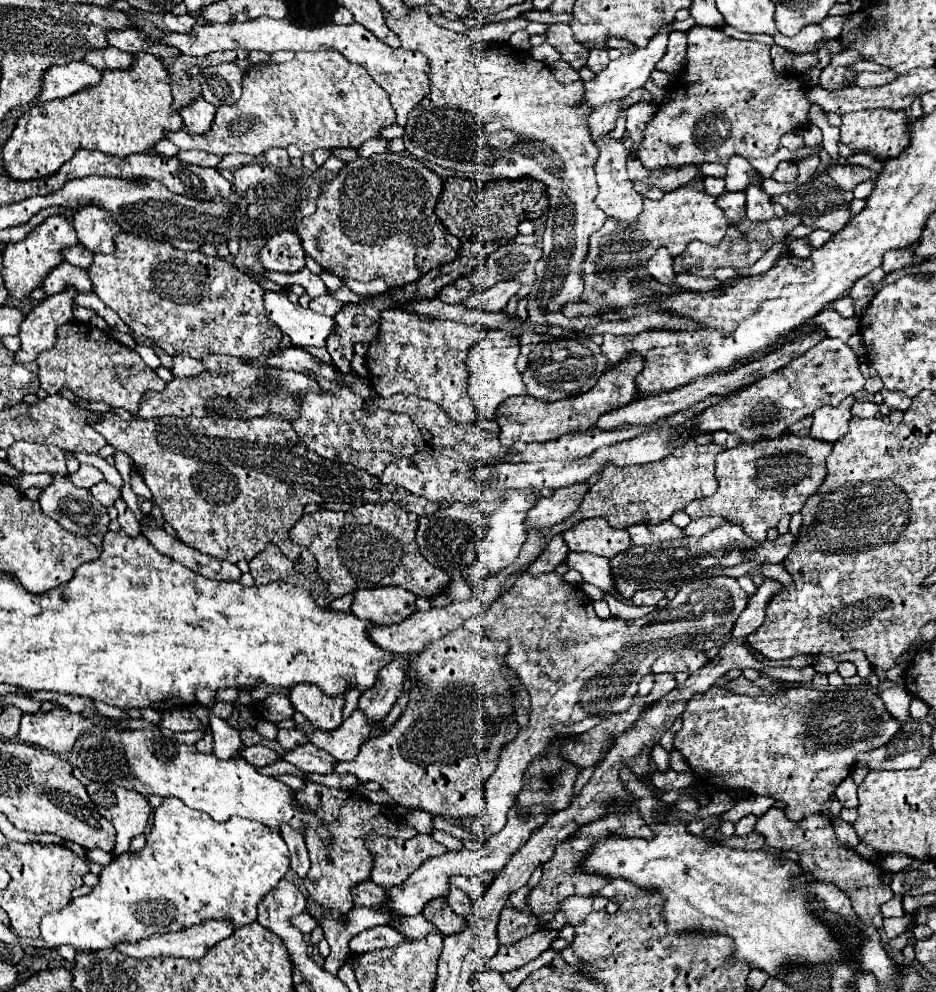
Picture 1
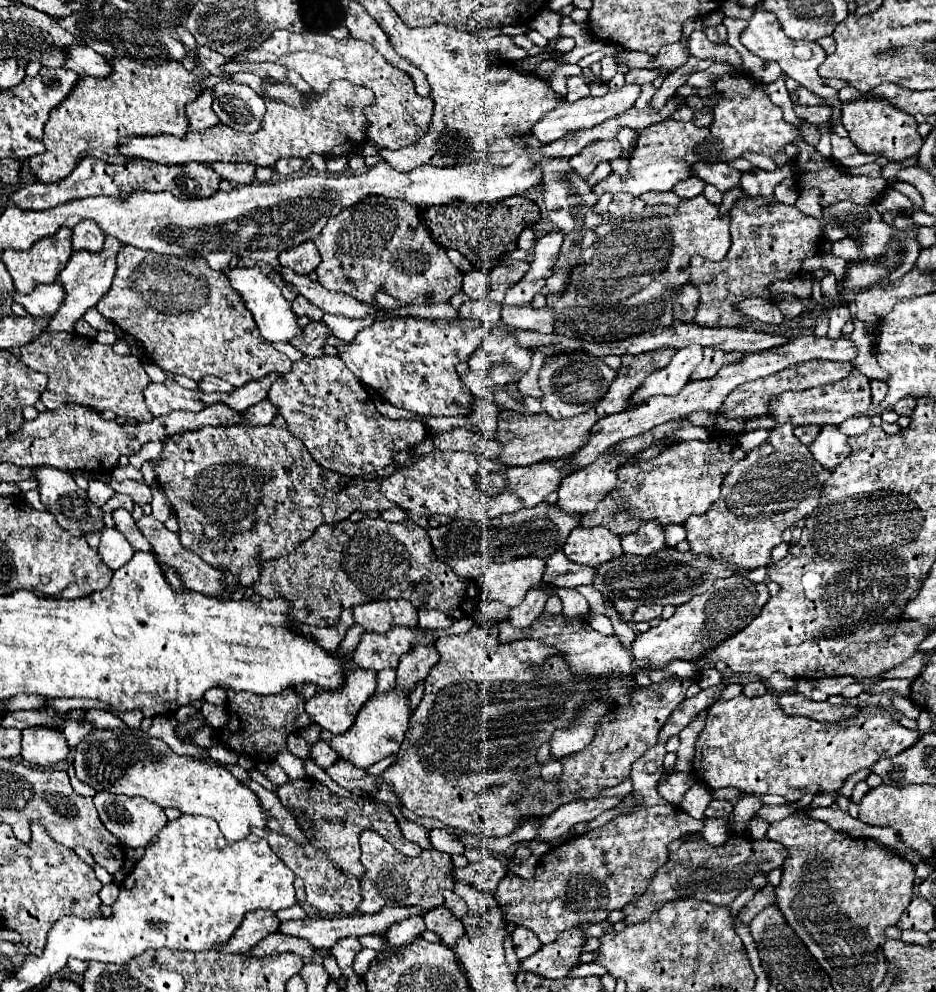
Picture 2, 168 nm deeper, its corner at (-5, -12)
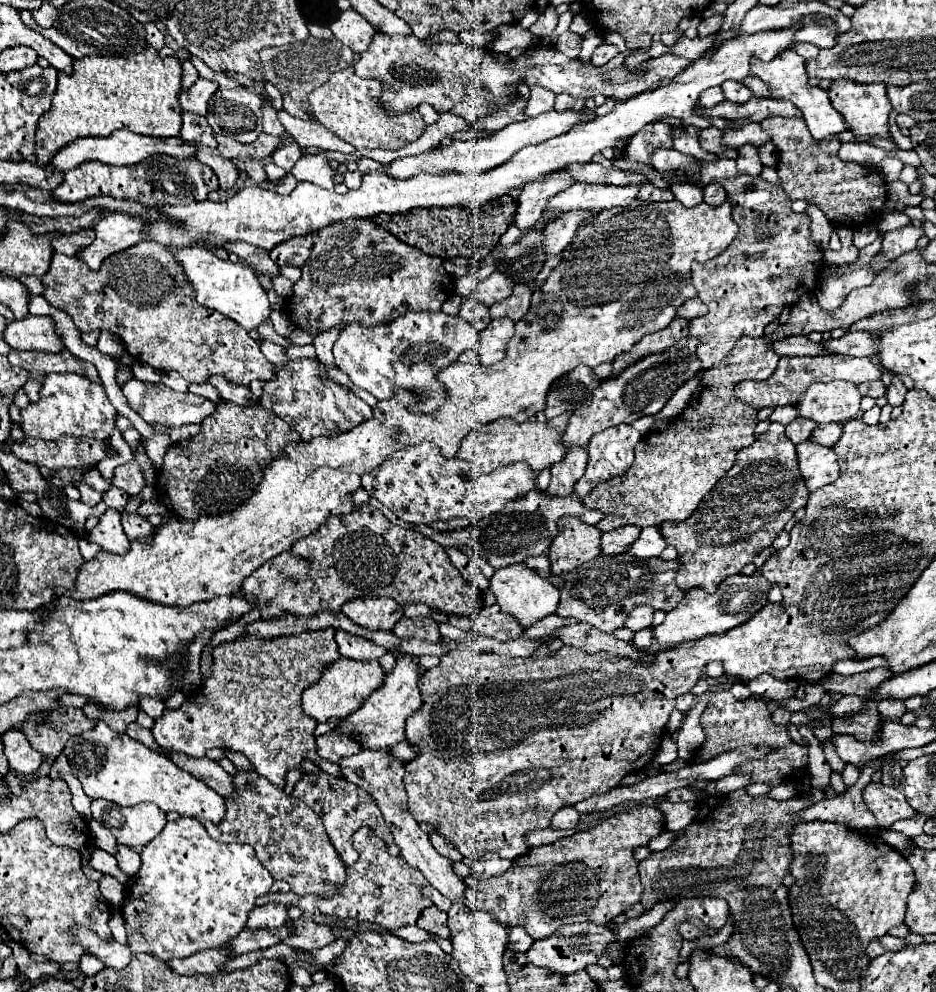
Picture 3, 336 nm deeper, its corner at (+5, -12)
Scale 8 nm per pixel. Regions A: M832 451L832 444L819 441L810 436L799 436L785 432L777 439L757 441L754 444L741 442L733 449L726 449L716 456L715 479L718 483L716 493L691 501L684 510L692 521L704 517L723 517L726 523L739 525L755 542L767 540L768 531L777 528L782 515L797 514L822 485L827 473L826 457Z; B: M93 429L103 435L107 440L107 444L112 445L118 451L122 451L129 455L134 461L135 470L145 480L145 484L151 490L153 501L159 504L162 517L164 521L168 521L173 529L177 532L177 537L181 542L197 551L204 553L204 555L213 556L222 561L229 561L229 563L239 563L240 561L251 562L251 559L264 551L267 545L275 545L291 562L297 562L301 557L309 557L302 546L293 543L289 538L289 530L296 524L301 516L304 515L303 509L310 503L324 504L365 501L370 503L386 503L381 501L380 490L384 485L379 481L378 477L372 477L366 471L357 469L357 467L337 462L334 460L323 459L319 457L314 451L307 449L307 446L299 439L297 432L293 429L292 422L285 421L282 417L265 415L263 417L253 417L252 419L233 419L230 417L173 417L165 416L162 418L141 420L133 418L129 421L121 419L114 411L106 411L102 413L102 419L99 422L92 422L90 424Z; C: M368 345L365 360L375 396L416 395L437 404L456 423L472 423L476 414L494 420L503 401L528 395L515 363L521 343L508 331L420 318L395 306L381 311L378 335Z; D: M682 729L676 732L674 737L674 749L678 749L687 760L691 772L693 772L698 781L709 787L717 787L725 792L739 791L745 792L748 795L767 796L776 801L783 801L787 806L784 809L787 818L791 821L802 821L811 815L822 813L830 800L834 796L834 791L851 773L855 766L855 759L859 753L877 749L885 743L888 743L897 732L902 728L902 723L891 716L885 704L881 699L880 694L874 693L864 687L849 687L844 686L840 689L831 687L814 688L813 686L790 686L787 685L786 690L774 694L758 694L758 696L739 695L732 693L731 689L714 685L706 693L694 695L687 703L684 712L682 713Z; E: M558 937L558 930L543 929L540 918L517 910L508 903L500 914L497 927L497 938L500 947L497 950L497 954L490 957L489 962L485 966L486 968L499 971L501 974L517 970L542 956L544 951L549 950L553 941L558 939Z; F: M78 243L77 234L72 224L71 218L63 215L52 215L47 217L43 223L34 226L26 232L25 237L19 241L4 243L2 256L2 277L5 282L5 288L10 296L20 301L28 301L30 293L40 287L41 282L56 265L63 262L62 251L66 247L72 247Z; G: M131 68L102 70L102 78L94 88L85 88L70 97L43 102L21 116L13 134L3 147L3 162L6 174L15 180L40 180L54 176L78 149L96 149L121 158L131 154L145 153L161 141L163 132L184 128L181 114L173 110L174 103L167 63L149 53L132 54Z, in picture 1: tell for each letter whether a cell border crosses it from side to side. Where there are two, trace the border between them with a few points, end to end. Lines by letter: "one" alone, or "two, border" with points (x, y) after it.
A: one
B: one
C: two, border (490, 332), (487, 332), (468, 351), (465, 357), (469, 373), (467, 391), (476, 413)
D: one
E: two, border (541, 927), (516, 942), (500, 945)
F: one
G: one

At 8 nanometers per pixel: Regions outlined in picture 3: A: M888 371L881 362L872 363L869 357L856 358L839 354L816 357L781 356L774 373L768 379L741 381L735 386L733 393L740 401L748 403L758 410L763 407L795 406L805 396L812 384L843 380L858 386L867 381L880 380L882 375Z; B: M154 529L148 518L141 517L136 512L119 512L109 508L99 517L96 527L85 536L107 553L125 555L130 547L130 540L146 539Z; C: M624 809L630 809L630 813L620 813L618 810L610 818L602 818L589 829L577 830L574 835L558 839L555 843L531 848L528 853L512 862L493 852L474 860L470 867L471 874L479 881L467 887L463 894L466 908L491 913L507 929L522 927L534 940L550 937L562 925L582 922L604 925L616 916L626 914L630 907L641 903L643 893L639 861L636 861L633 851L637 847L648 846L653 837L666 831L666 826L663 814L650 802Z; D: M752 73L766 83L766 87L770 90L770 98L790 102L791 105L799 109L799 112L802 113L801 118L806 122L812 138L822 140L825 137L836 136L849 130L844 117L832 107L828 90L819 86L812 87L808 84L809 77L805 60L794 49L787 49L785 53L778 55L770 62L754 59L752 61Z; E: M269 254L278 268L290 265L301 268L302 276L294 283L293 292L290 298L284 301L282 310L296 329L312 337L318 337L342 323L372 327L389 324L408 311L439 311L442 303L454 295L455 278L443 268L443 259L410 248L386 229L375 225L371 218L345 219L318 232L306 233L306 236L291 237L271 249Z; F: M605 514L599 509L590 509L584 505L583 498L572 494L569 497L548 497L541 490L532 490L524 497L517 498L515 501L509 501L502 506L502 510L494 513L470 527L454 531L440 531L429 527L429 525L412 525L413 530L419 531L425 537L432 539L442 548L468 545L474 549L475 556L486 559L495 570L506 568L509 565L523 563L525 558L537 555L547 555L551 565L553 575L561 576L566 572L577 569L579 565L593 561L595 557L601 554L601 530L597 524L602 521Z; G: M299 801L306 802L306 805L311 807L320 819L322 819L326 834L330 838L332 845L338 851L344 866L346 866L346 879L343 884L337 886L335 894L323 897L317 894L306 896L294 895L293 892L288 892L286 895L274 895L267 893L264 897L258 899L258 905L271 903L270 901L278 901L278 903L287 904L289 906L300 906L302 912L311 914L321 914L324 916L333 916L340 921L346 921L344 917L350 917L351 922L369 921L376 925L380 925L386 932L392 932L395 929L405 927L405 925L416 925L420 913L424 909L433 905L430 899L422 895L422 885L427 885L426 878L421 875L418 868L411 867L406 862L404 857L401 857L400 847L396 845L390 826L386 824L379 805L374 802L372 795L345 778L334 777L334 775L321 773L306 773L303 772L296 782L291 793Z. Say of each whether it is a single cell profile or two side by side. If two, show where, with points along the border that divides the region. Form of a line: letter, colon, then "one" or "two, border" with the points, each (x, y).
A: one
B: two, border (121, 512), (120, 524), (129, 540)
C: two, border (511, 862), (502, 874), (479, 880)
D: one
E: two, border (314, 233), (311, 252), (302, 267)
F: two, border (596, 526), (575, 516), (563, 515), (557, 521), (557, 532), (548, 546), (547, 554)
G: two, border (399, 854), (393, 855), (371, 828), (362, 826), (352, 836), (356, 859), (346, 866)

